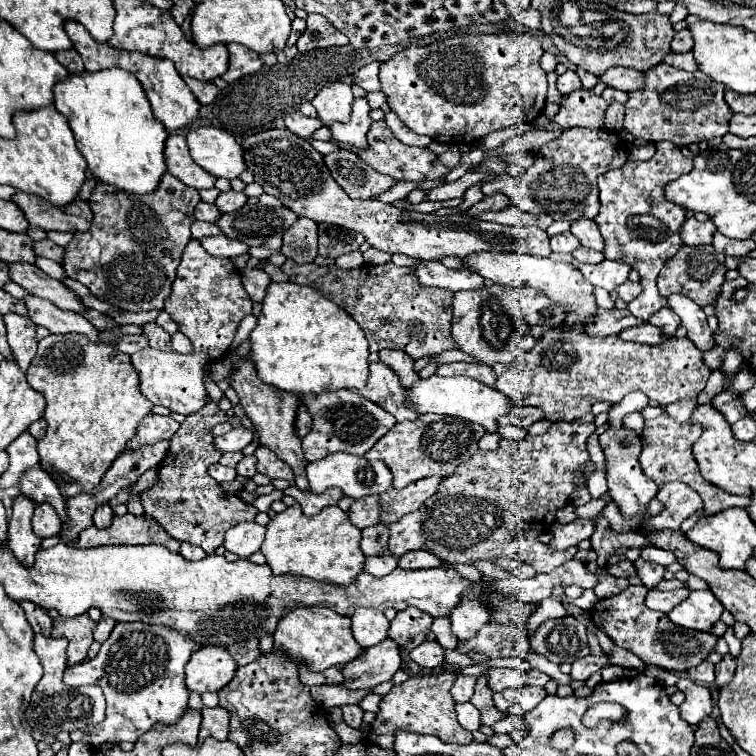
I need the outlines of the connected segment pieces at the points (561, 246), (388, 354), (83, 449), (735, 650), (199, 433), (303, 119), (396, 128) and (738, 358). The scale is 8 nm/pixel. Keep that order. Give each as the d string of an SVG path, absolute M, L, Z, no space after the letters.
M571 232L551 236L551 250L553 252L573 252L577 246L579 246L579 240Z
M383 350L383 352L379 352L379 360L397 372L397 376L405 388L409 388L415 380L419 380L419 376L413 372L413 360L405 352Z
M119 326L99 330L99 342L81 334L51 334L39 342L39 350L27 370L29 384L45 394L47 400L43 412L47 434L39 440L37 450L41 468L67 480L67 486L61 488L63 496L93 490L119 452L123 452L137 424L153 408L139 392L139 378L129 362L131 356L113 346L119 336L139 332L139 326Z
M729 627L723 635L724 640L729 646L729 652L737 658L741 652L741 641L734 635L733 628Z
M215 402L205 404L199 412L187 416L181 428L171 438L171 448L159 464L159 484L141 494L145 514L155 518L169 536L179 542L191 542L201 546L207 554L213 554L223 544L223 534L239 522L253 520L257 508L243 502L239 496L225 492L209 474L207 468L217 464L221 452L213 446L213 426L225 422L227 414L219 410Z
M295 110L295 112L289 112L289 114L285 116L285 126L287 126L293 134L297 134L299 138L309 140L311 134L313 134L317 128L323 126L323 122L317 120L317 118L307 118L307 116L303 116L299 110Z
M387 112L387 114L385 114L385 122L387 122L387 126L391 128L391 132L395 134L395 138L401 140L401 142L407 144L407 146L427 146L427 144L431 142L431 138L411 132L411 130L399 120L399 116L395 116L395 112Z
M729 348L727 356L725 356L725 370L727 372L739 372L743 368L743 364L745 364L743 356L735 348Z

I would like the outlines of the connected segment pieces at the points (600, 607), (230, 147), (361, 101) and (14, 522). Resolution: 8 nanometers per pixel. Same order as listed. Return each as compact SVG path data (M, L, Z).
M629 586L613 598L599 600L591 610L593 624L601 632L605 632L615 644L631 650L647 664L661 666L669 672L685 672L695 664L701 664L713 652L719 638L711 632L687 632L685 628L679 628L667 618L667 614L649 610L645 606L645 594L647 588Z
M199 126L187 134L187 146L193 162L213 176L233 180L245 170L243 148L225 130Z
M357 98L353 102L351 110L351 120L347 124L331 124L331 134L335 140L357 146L357 148L367 148L367 130L371 126L371 116L369 116L369 104L365 98Z
M19 494L17 498L13 498L13 514L9 520L9 542L7 544L13 550L15 558L25 566L31 566L35 562L35 552L41 546L39 536L31 532L33 510L35 510L35 504L31 504L27 496Z

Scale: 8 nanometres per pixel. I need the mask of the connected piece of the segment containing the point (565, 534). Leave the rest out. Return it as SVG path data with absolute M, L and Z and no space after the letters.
M573 520L569 524L553 524L551 526L551 548L555 550L567 550L571 546L577 546L581 540L591 538L595 526L589 520Z

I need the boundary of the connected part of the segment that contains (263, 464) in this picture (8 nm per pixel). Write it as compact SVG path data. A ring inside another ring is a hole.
M259 446L255 450L255 456L257 456L257 472L261 474L267 474L269 478L281 478L281 480L293 480L293 470L283 462L279 460L271 450L267 450L265 446Z

